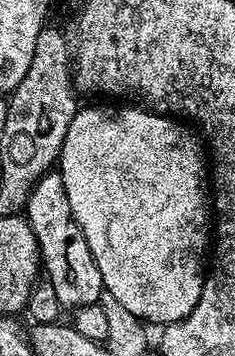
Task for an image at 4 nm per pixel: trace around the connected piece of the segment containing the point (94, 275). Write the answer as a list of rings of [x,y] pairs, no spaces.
[[[53,171],[38,179],[26,206],[26,216],[38,239],[43,272],[58,295],[58,303],[62,303],[68,311],[97,304],[104,293],[102,271],[98,271],[98,263],[94,263],[94,255],[90,255],[90,246],[86,244],[86,235],[82,235],[82,227],[78,227],[74,219],[74,211],[70,211],[70,199],[66,199],[66,183],[62,183],[62,175],[59,171]]]

